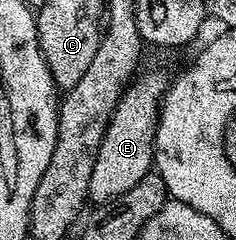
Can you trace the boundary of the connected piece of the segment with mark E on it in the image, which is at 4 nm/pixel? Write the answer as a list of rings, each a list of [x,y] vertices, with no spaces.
[[[157,72],[140,76],[121,95],[121,101],[115,106],[103,134],[97,161],[91,170],[89,200],[94,205],[105,204],[111,198],[119,198],[119,194],[127,194],[127,190],[131,190],[131,186],[135,186],[135,182],[139,182],[139,178],[143,178],[154,167],[153,143],[157,133],[159,105],[165,95],[167,80]]]

